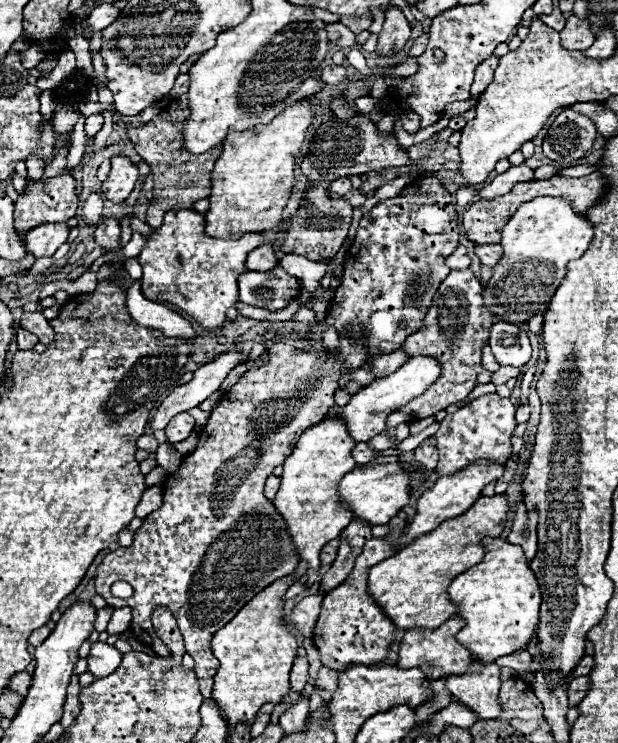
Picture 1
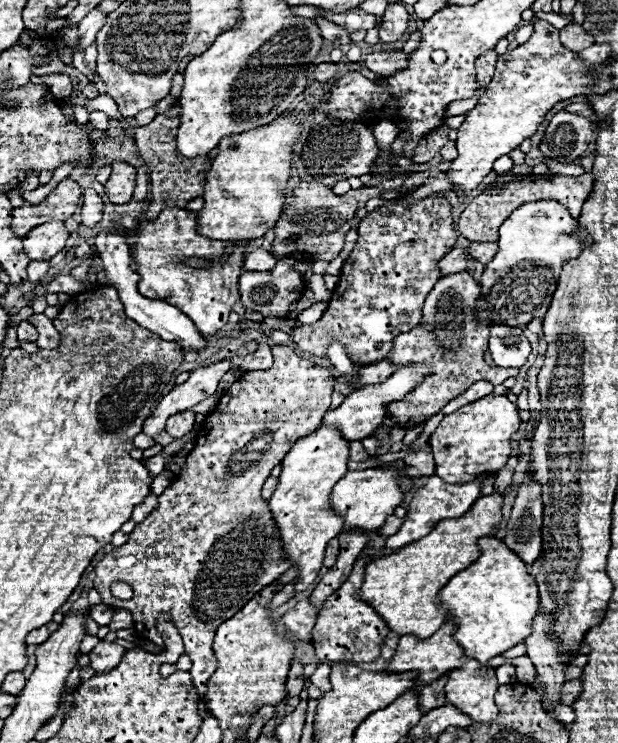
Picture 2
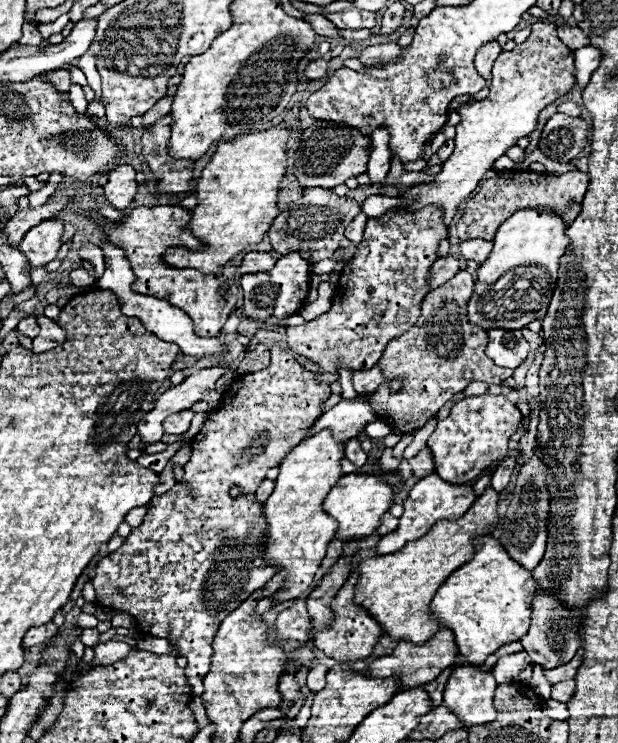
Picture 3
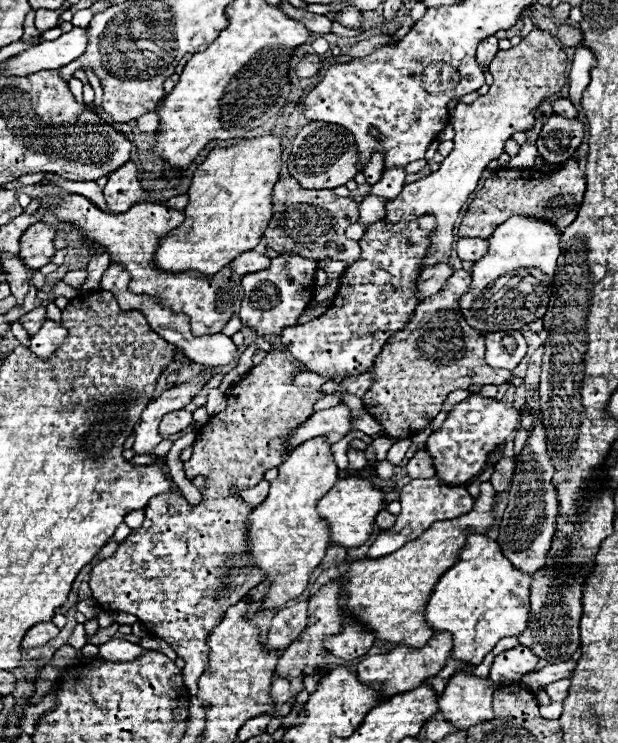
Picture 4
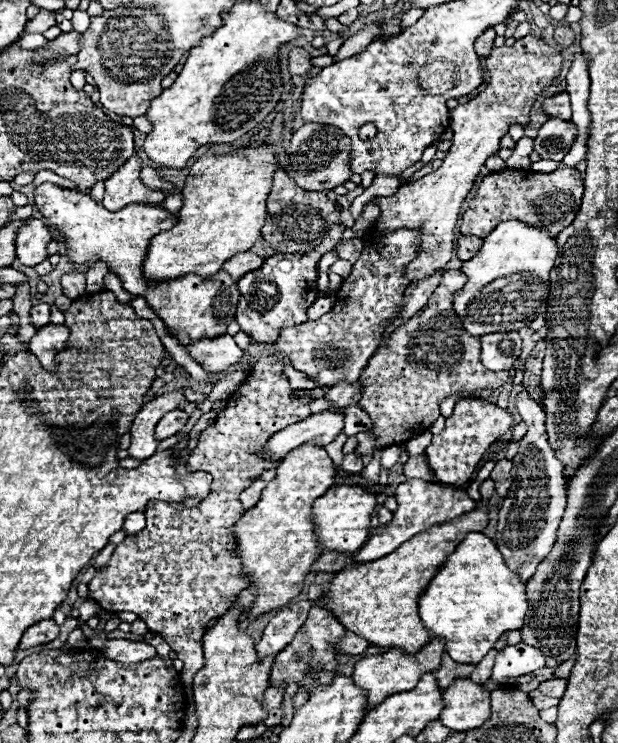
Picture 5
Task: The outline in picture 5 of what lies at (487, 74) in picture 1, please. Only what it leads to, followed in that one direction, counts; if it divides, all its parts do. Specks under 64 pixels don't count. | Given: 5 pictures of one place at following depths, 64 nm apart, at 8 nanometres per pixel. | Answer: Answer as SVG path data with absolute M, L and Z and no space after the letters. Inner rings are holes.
M490 28L490 30L486 30L478 40L476 40L476 52L478 52L478 56L480 58L486 58L486 56L490 56L490 52L492 52L492 48L494 48L494 38L496 38L496 32Z

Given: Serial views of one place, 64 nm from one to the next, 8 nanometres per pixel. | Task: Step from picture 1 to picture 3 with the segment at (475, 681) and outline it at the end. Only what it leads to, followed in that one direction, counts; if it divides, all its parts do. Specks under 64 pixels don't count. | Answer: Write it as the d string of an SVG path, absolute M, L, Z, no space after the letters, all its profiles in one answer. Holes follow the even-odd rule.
M464 662L452 670L446 690L444 706L448 706L464 726L488 724L496 720L496 710L492 704L496 680L492 672L480 670L480 666Z

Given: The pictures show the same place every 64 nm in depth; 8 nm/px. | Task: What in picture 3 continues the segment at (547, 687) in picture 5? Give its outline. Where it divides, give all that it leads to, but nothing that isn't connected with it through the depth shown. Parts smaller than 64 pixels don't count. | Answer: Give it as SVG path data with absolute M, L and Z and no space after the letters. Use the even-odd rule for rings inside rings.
M574 680L558 682L558 684L554 684L554 686L552 686L552 700L568 704L568 702L570 702L570 698L574 696L574 692L576 692L576 682L574 682Z

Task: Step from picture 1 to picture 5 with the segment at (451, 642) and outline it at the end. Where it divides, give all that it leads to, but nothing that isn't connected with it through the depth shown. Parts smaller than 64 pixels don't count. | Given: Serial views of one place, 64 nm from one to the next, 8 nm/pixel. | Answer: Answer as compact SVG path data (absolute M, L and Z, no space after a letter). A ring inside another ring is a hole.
M434 638L434 640L430 640L424 648L420 648L414 654L408 654L404 650L388 650L384 654L366 656L366 658L356 662L352 680L356 682L356 686L368 690L368 698L370 698L368 700L368 708L374 708L376 704L380 704L390 694L412 690L426 672L436 672L440 668L444 652L446 652L446 640Z

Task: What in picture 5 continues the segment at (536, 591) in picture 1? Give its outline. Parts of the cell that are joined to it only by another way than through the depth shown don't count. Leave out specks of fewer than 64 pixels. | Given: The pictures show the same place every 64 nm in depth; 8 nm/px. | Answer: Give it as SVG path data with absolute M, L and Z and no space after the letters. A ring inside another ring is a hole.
M470 532L464 542L458 544L456 552L438 570L438 574L432 578L430 586L420 598L420 618L424 626L446 640L446 652L452 656L452 660L460 664L478 664L494 648L496 640L502 634L510 630L520 630L524 624L526 608L526 582L506 566L496 544L480 532Z

